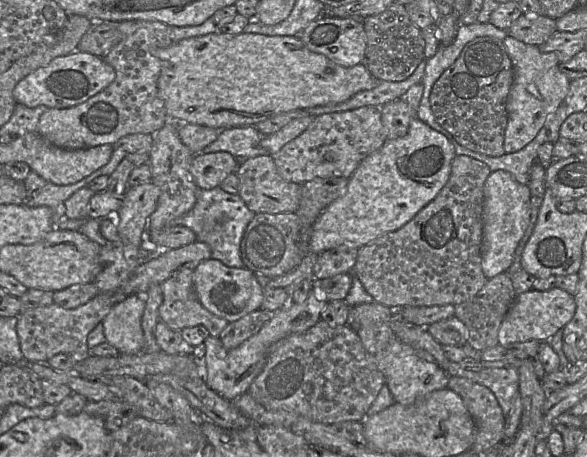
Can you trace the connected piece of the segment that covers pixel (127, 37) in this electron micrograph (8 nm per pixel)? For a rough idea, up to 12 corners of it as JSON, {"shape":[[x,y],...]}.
{"shape":[[160,21],[120,22],[104,57],[114,81],[87,101],[48,108],[37,132],[63,149],[155,134],[173,42]]}

